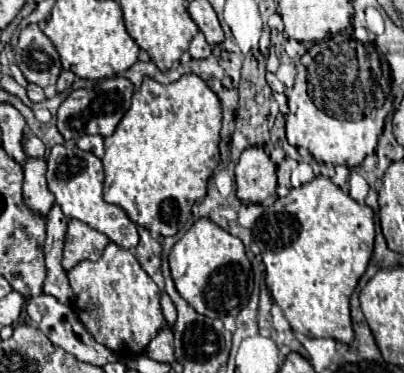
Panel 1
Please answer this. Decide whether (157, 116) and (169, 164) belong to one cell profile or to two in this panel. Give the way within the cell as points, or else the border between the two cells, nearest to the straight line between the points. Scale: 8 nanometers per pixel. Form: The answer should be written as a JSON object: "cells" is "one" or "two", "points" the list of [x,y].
{"cells":"one","points":[[160,144]]}

